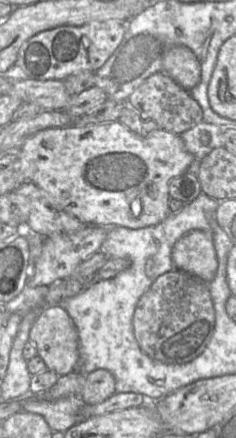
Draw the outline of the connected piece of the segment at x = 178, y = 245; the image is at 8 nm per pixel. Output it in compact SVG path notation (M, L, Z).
M202 230L185 234L174 244L172 260L176 269L210 282L218 269L212 235Z

